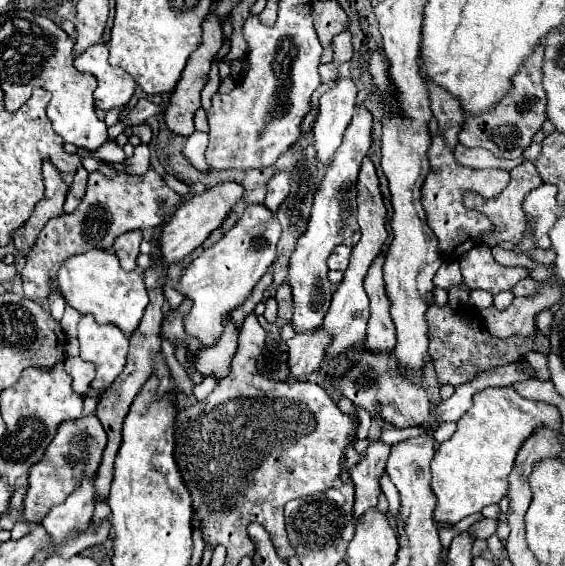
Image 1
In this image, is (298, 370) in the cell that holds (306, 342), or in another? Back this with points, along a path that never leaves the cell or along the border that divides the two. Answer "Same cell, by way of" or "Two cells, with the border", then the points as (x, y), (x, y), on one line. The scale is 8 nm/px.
Same cell, by way of (304, 357)

